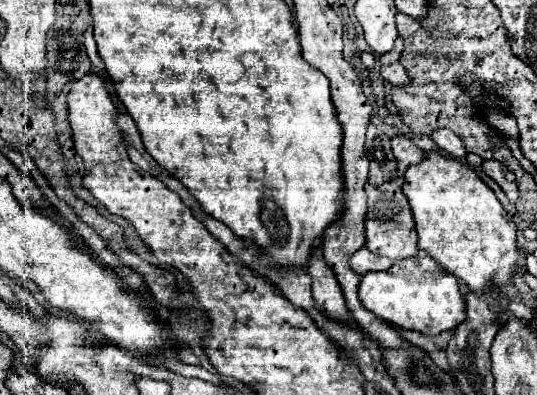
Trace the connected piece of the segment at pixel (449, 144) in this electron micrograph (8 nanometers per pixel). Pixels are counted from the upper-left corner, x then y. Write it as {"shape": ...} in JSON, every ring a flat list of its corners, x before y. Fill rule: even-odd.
{"shape":[[436,128,432,130,430,138,434,140,434,144,448,156,452,158,464,158,466,156,466,150,464,150,464,144,462,140,448,128]]}

